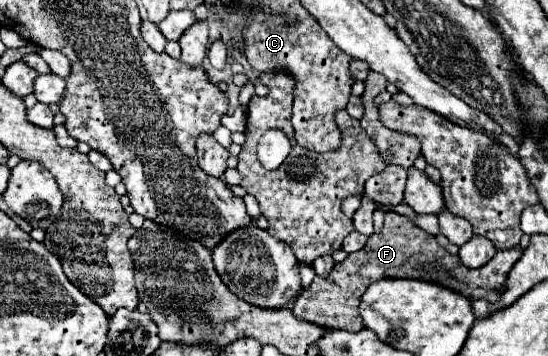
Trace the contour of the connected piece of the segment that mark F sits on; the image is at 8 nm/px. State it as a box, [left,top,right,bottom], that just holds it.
[293,210,521,332]

